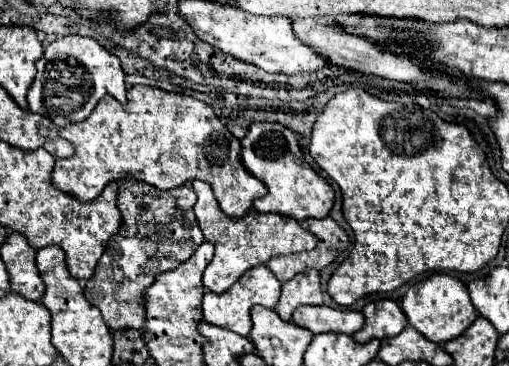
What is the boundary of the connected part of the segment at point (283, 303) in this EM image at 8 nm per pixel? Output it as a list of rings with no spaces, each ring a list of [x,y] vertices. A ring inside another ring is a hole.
[[[313,268],[297,274],[293,280],[283,282],[283,292],[275,306],[275,312],[281,316],[281,320],[289,322],[293,310],[301,304],[323,304],[319,272]]]

